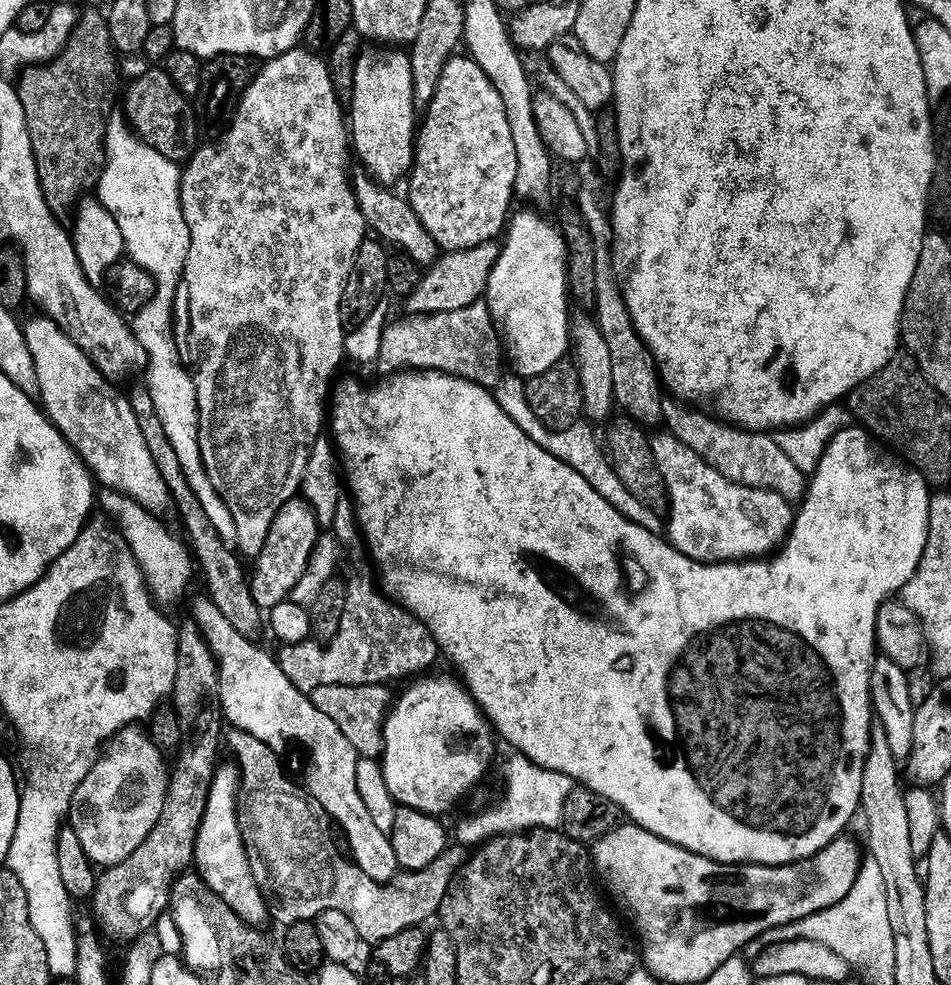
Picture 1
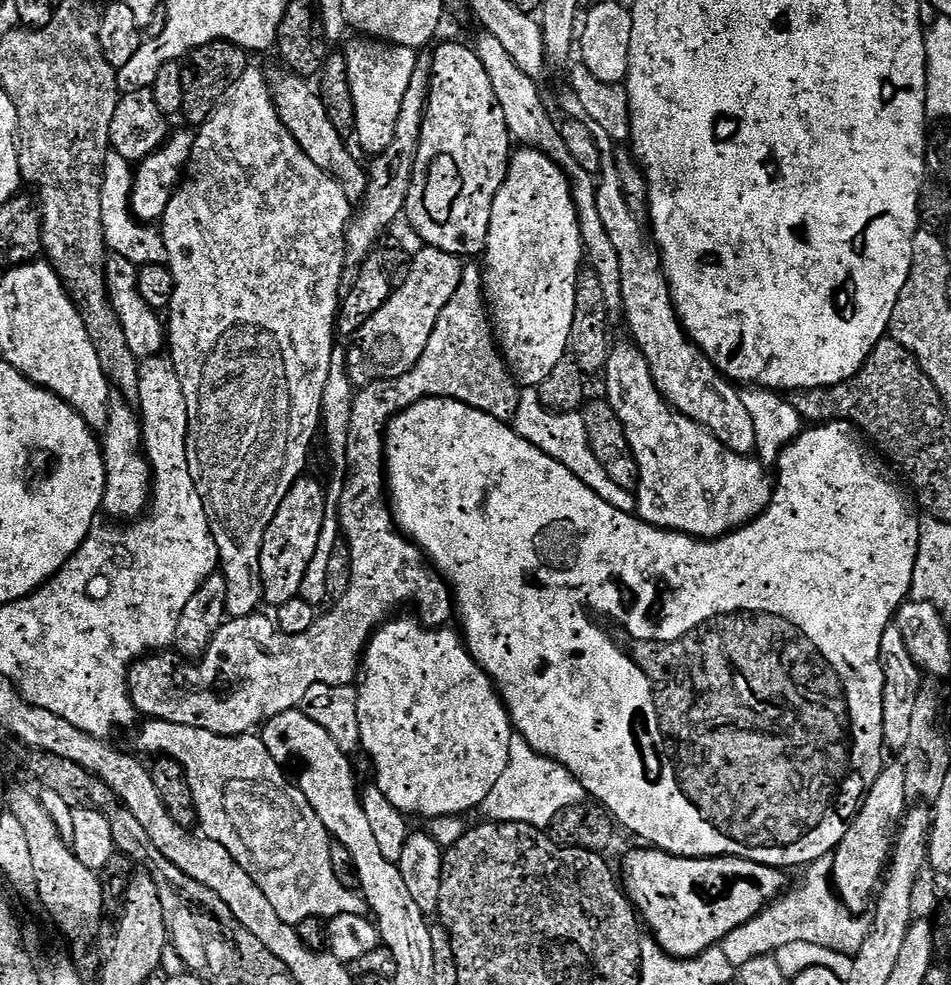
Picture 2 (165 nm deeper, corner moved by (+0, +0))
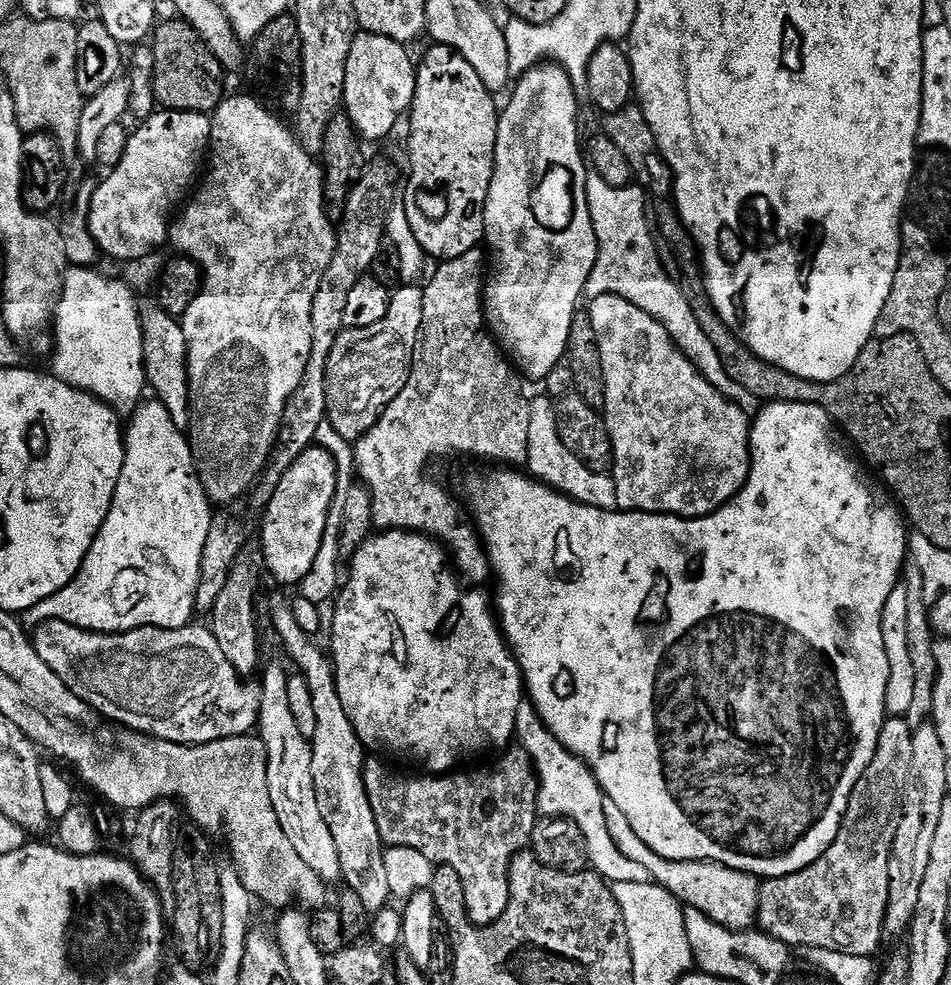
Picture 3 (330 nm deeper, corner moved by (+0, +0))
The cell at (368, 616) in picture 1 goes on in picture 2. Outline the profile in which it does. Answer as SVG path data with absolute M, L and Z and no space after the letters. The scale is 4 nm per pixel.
M465 267L460 286L454 298L446 302L446 310L442 310L430 334L430 342L426 342L426 350L422 350L422 358L418 358L416 365L406 374L396 376L392 380L373 379L368 383L372 384L366 385L362 390L360 388L352 403L349 444L345 458L348 477L344 480L344 489L339 489L338 492L340 532L342 539L348 544L348 557L352 563L350 586L346 594L331 605L333 608L325 616L317 615L310 630L306 630L304 634L291 636L279 631L277 621L271 615L238 616L225 619L218 634L214 634L207 651L195 662L189 662L183 655L172 650L157 650L137 660L130 669L126 683L131 704L133 703L144 717L210 730L219 736L252 734L278 714L299 709L310 686L352 684L361 671L368 641L381 624L393 614L399 613L396 611L403 604L420 604L418 619L426 628L443 628L453 623L452 589L431 563L426 562L420 547L413 544L397 528L396 521L392 518L386 487L384 437L393 416L428 396L451 396L453 400L460 400L505 422L515 417L522 388L516 377L509 372L496 343L484 298L484 277L479 267Z

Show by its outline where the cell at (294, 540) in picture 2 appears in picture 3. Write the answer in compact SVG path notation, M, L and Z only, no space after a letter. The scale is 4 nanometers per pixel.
M307 448L282 474L268 507L263 509L264 525L260 528L260 544L264 547L264 564L280 584L299 586L309 574L327 532L327 515L334 501L338 474L334 458L327 450Z

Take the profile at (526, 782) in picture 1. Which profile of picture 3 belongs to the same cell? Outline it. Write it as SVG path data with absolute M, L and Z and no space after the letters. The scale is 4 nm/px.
M525 698L518 706L518 718L516 719L515 739L519 747L526 749L536 767L536 779L540 781L538 790L537 813L541 817L560 816L575 822L582 830L586 838L588 861L591 869L599 873L609 883L635 882L655 883L652 873L642 864L634 862L624 856L618 850L614 839L607 827L603 800L605 794L600 789L600 783L594 778L594 774L588 769L584 761L579 760L574 753L566 750L558 738L542 722L538 710L532 701Z

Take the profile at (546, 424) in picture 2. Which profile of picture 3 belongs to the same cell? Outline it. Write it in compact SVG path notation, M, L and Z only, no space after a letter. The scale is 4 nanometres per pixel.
M540 394L537 400L531 401L532 413L530 414L530 446L528 447L527 471L531 473L540 483L556 489L558 492L569 496L571 500L577 500L580 504L589 504L595 508L606 508L609 510L616 508L616 484L608 472L595 472L590 470L582 461L568 449L560 440L560 435L556 429L556 410L553 401L547 395Z

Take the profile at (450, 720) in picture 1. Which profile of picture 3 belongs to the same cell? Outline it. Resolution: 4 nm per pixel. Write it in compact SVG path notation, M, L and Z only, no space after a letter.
M391 530L381 531L379 534L373 534L368 537L368 541L356 551L350 558L352 564L352 573L348 576L348 585L346 583L339 589L338 599L335 601L336 613L332 616L332 652L330 648L330 659L336 670L336 689L338 690L338 698L342 698L342 710L346 710L346 718L350 718L350 722L354 726L354 730L358 734L361 744L365 749L381 748L384 752L389 752L392 756L401 756L404 760L409 760L412 764L417 764L417 769L423 770L428 774L448 774L453 770L459 769L463 760L468 760L471 756L480 756L483 752L492 752L495 748L504 750L513 743L516 734L516 719L518 718L518 706L520 701L525 699L526 689L524 687L524 678L520 675L520 663L516 661L512 655L512 650L508 646L507 640L504 639L504 633L498 623L497 613L494 611L493 601L484 593L484 590L469 590L462 583L459 575L454 571L453 565L450 563L449 553L446 551L445 545L435 541L431 536L425 536L423 532L394 532Z

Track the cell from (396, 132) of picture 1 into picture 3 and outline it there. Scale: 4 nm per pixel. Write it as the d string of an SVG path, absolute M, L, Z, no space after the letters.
M363 31L354 38L354 46L350 46L350 58L346 58L346 82L342 108L365 141L386 139L395 130L396 123L400 119L403 121L409 115L412 99L416 93L417 65L414 60L412 64L412 56L407 51L409 49L405 45L392 38Z

